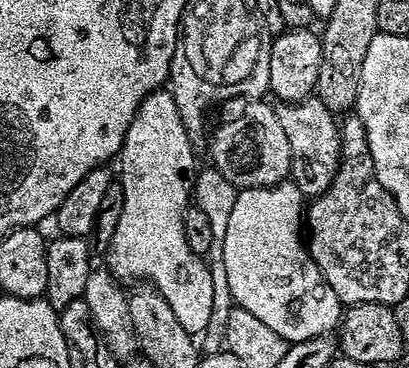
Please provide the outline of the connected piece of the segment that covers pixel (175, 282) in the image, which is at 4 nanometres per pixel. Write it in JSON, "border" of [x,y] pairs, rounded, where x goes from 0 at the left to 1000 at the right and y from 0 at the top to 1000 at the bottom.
{"border":[[[389,242],[369,253],[323,318],[323,340],[313,340],[298,386],[293,495],[303,514],[303,568],[293,579],[293,601],[284,609],[284,636],[274,644],[264,685],[264,734],[281,758],[337,758],[328,764],[355,764],[379,780],[401,818],[411,818],[421,851],[430,851],[430,872],[457,883],[516,875],[523,867],[513,717],[496,696],[469,688],[469,666],[460,666],[460,644],[450,644],[445,576],[469,541],[469,489],[479,473],[474,410],[477,391],[465,386],[450,329],[440,329],[430,274],[413,245]]]}

